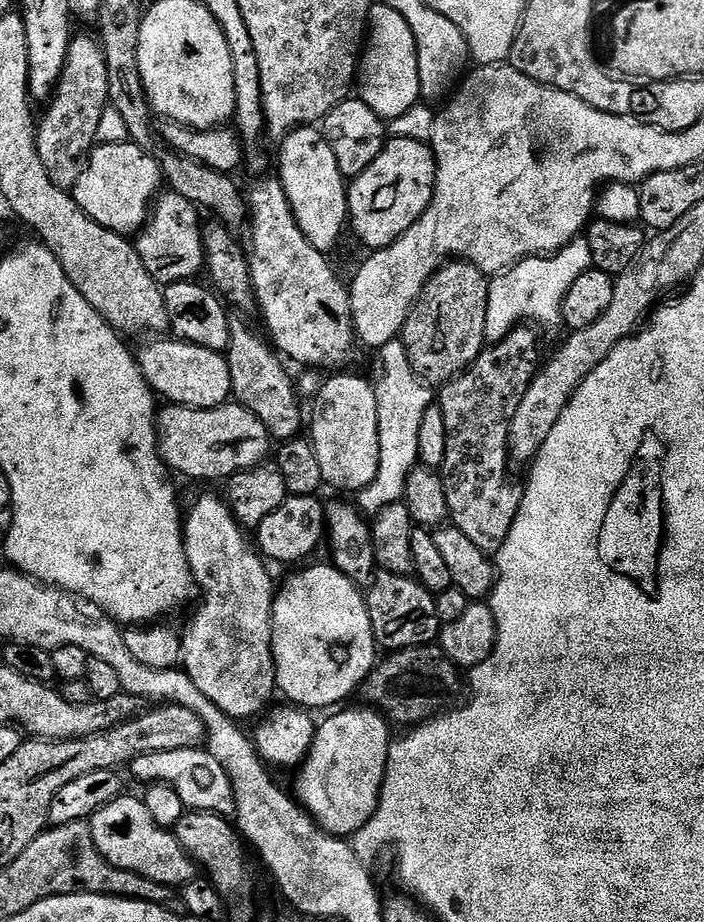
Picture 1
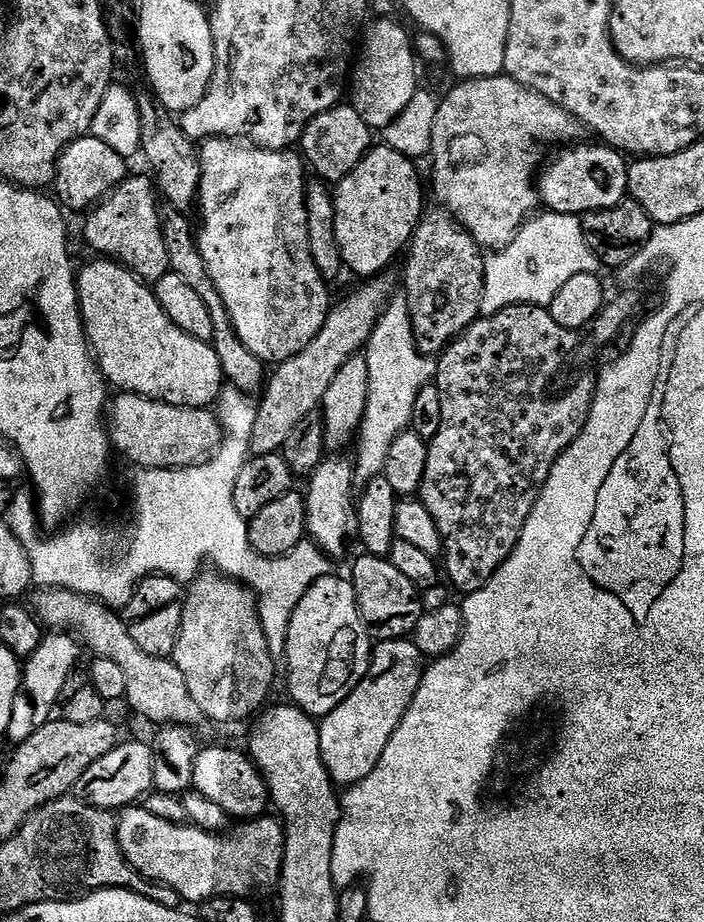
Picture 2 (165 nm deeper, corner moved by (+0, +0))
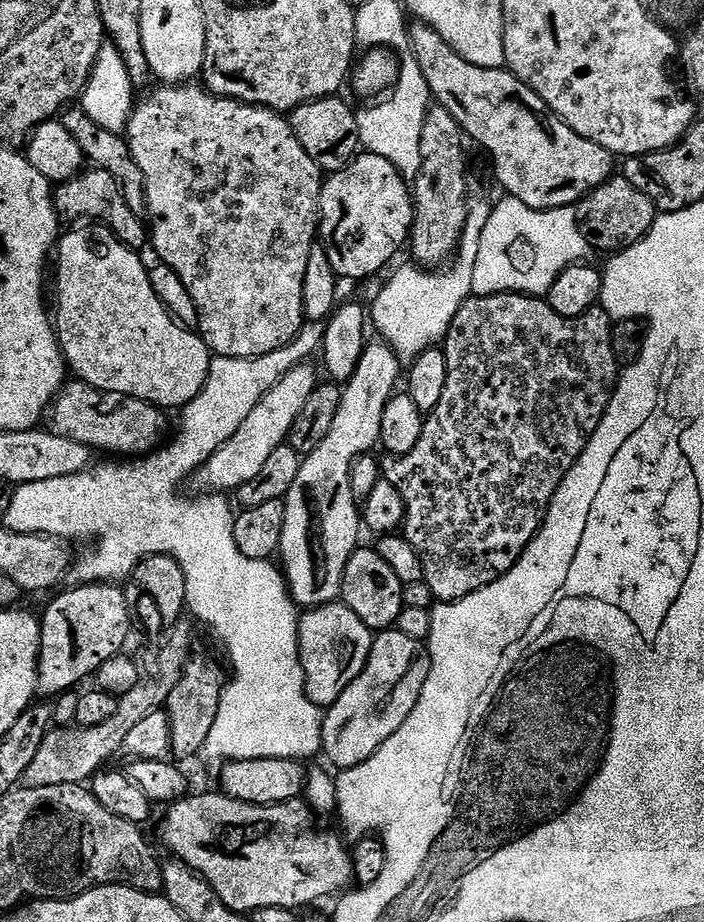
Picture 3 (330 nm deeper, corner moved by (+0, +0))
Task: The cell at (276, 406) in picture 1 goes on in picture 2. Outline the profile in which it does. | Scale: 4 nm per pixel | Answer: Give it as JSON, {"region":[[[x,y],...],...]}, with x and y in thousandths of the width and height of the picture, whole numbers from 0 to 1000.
{"region":[[[243,223],[229,225],[227,244],[230,245],[230,259],[236,262],[236,280],[239,290],[247,297],[253,297],[281,318],[287,328],[293,328],[293,336],[298,336],[298,346],[304,349],[304,367],[298,370],[301,379],[310,384],[310,393],[318,402],[318,411],[328,420],[362,431],[378,416],[378,396],[368,390],[338,367],[332,354],[327,349],[327,341],[321,336],[321,328],[315,328],[315,319],[310,319],[310,310],[298,302],[298,293],[293,293],[293,284],[287,284],[287,275],[278,266],[278,252],[276,243],[267,240],[263,231]]]}

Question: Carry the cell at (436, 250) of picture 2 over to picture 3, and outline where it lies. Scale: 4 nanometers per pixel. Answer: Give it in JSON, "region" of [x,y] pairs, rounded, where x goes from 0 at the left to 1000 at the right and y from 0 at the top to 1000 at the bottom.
{"region":[[[624,115],[609,116],[599,137],[599,180],[588,193],[588,233],[582,270],[592,287],[625,289],[649,272],[665,234],[668,209],[665,210],[665,169],[659,166],[662,149],[659,140],[651,137],[645,124]]]}

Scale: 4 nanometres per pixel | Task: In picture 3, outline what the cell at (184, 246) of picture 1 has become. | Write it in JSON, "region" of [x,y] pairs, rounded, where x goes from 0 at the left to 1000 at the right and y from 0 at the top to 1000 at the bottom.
{"region":[[[142,182],[115,185],[112,191],[101,191],[92,200],[78,205],[77,216],[80,219],[80,233],[87,240],[97,241],[107,234],[126,234],[126,240],[146,241],[165,253],[165,259],[175,262],[182,269],[203,270],[207,265],[207,243],[200,235],[179,223],[176,207],[170,198],[153,187]]]}

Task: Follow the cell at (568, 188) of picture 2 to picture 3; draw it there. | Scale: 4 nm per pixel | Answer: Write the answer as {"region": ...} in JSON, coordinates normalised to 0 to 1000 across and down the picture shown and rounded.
{"region":[[[581,25],[580,40],[585,47],[585,64],[594,67],[605,85],[614,108],[645,124],[651,137],[659,140],[666,153],[678,152],[693,164],[699,182],[705,185],[705,195],[722,207],[717,209],[726,216],[747,219],[747,223],[759,228],[810,226],[822,221],[837,208],[869,194],[869,166],[849,158],[849,154],[838,154],[827,150],[827,145],[815,145],[815,141],[794,130],[776,115],[776,111],[770,111],[770,106],[764,106],[764,102],[759,102],[759,98],[753,98],[753,93],[743,91],[720,73],[686,74],[673,72],[673,67],[662,67],[662,63],[656,63],[645,50],[639,50],[639,46],[634,46],[634,41],[628,41],[628,37],[622,37],[608,26]]]}

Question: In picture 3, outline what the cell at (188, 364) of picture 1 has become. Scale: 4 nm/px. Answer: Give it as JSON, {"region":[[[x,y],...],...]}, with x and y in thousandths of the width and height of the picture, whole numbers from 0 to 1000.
{"region":[[[152,245],[125,246],[131,247],[92,251],[82,261],[82,277],[77,282],[77,355],[92,396],[107,411],[118,412],[142,425],[189,430],[193,434],[213,436],[229,445],[260,444],[263,438],[281,432],[295,409],[304,389],[303,383],[297,382],[293,371],[283,362],[253,350],[239,339],[236,332],[230,332],[210,300],[212,287],[199,283],[200,274],[192,269],[179,268]]]}

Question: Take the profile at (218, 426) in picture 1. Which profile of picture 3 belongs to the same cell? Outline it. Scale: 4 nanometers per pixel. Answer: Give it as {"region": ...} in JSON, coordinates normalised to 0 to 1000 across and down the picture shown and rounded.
{"region":[[[104,411],[101,414],[92,415],[91,420],[85,422],[80,427],[80,433],[74,436],[74,441],[71,444],[71,456],[74,451],[74,460],[71,460],[72,467],[81,469],[84,473],[92,473],[99,475],[105,479],[116,479],[116,484],[129,486],[132,488],[141,488],[143,486],[148,490],[168,490],[169,496],[173,497],[205,497],[212,492],[220,491],[223,487],[229,485],[227,476],[233,473],[233,451],[234,448],[229,444],[222,443],[213,436],[202,436],[200,434],[193,434],[189,430],[169,430],[161,425],[142,425],[134,419],[119,415],[118,412]]]}

